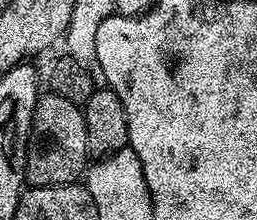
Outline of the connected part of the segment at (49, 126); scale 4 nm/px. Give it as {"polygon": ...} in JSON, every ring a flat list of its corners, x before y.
{"polygon":[[53,93,39,94,30,129,24,140,24,179,29,186,62,187,87,170,86,126,79,104]]}

